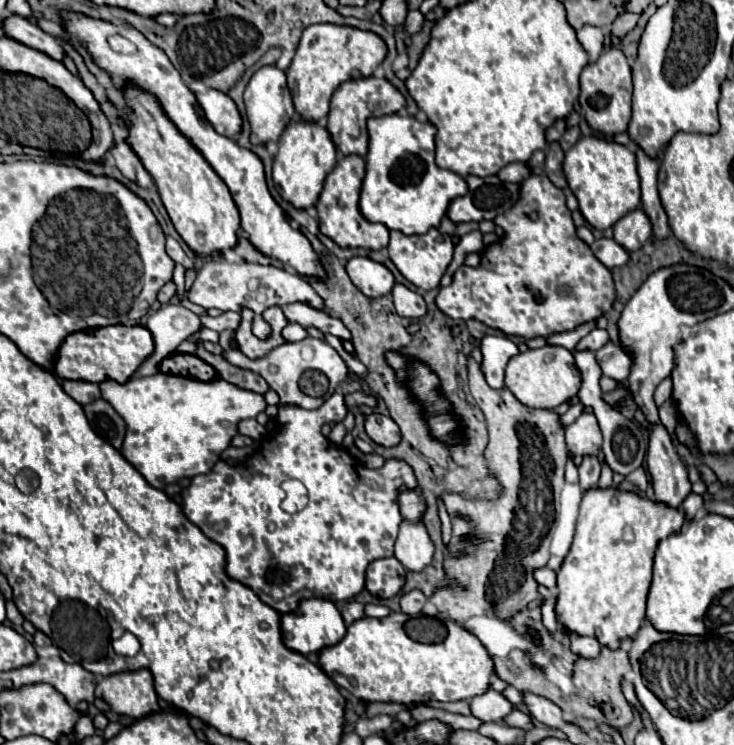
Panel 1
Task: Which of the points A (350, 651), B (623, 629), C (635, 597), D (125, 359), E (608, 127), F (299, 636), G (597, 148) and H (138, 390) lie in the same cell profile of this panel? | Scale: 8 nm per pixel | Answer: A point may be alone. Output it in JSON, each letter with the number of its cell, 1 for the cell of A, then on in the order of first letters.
{"A":1,"B":2,"C":2,"D":3,"E":4,"F":5,"G":6,"H":7}

